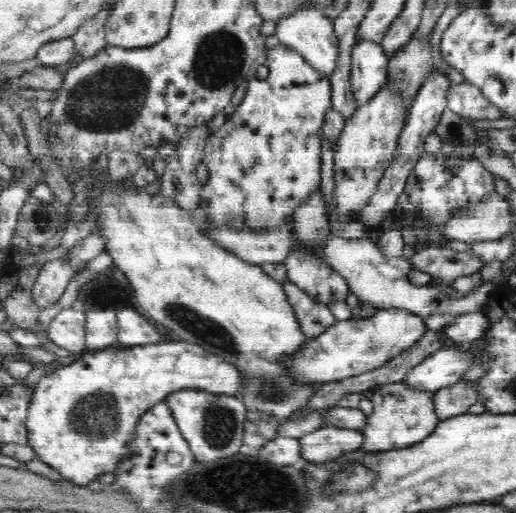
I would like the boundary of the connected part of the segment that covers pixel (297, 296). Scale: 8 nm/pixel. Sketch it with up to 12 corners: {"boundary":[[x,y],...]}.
{"boundary":[[286,280],[283,289],[306,338],[336,322],[324,303]]}

